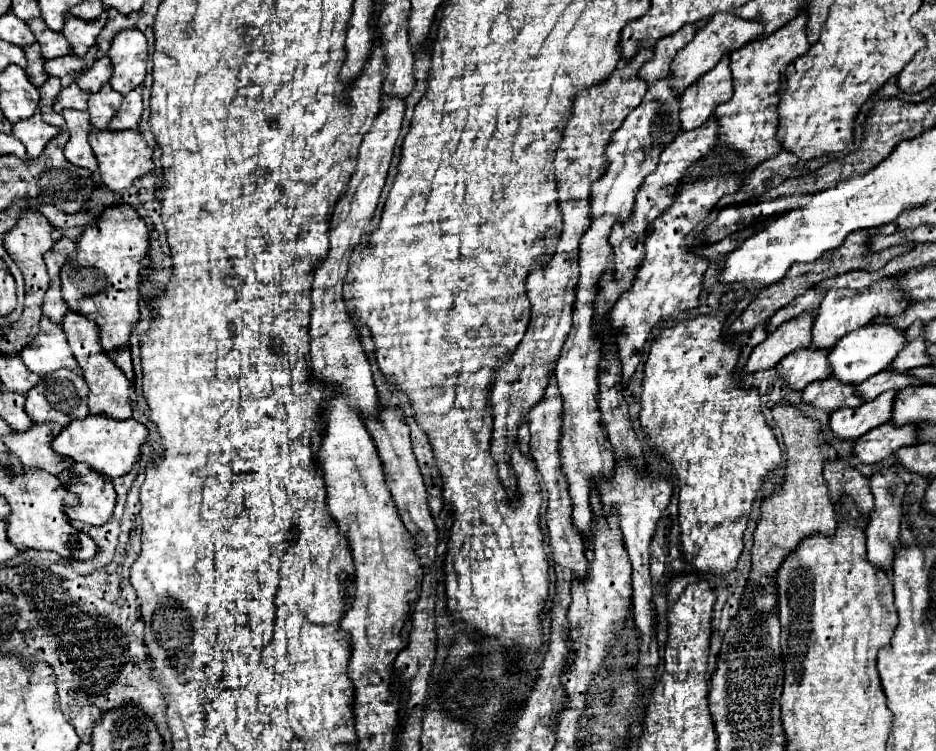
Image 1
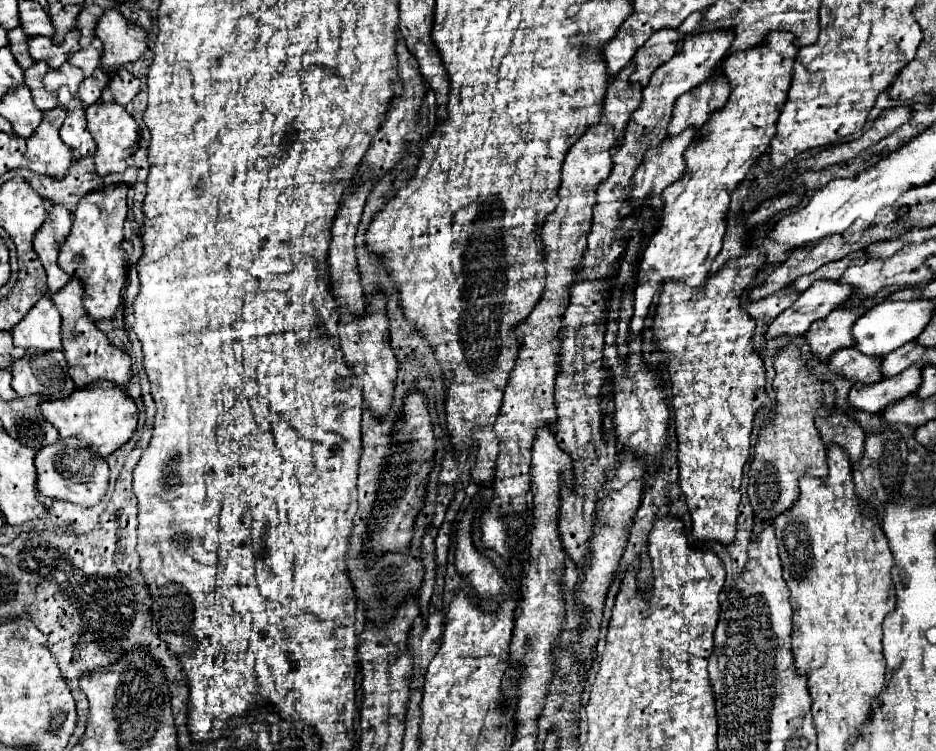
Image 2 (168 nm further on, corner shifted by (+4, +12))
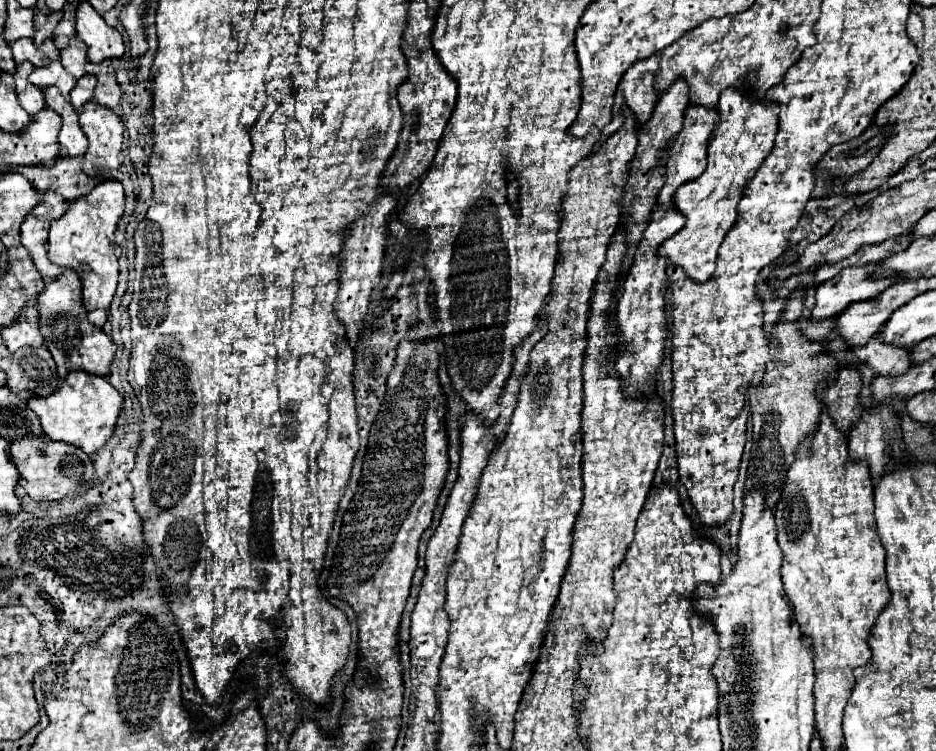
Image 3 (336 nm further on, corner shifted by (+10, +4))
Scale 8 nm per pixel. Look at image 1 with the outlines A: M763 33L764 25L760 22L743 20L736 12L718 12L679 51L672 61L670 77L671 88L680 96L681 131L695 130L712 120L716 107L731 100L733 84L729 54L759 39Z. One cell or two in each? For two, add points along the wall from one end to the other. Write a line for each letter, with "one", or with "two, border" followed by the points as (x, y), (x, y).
A: two, border (728, 55), (726, 54), (713, 68), (709, 69), (679, 95)

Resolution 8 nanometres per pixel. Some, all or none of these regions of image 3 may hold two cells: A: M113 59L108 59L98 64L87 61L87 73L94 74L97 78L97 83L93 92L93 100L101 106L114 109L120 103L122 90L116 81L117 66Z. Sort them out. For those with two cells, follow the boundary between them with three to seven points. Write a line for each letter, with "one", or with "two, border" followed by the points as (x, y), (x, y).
A: one

